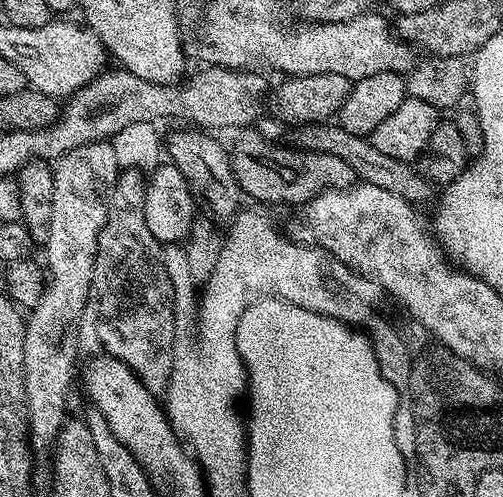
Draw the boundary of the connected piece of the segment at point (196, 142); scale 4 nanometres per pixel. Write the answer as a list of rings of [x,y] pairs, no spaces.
[[[183,128],[179,130],[171,139],[166,139],[165,150],[171,153],[170,161],[185,176],[185,180],[190,184],[192,191],[216,214],[214,217],[224,224],[230,223],[241,209],[241,191],[237,180],[231,171],[231,160],[228,151],[223,150],[223,146],[218,142],[218,137],[207,132],[200,132],[195,128]]]

